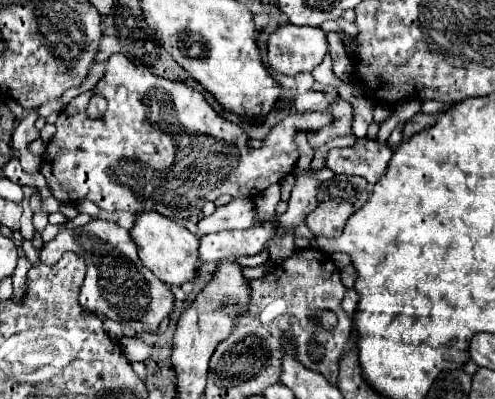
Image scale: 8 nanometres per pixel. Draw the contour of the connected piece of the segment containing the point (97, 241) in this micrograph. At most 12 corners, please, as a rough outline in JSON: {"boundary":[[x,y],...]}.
{"boundary":[[93,217],[39,259],[87,263],[79,305],[155,333],[175,295],[127,229]]}

